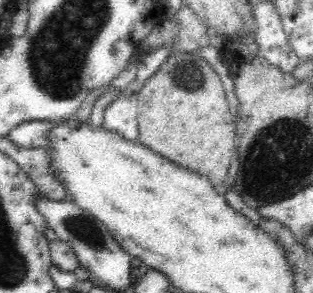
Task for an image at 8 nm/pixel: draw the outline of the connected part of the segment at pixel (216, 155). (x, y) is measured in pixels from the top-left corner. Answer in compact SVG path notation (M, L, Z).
M174 52L140 89L137 98L138 143L186 170L208 178L220 189L232 162L236 124L220 77L196 53Z

